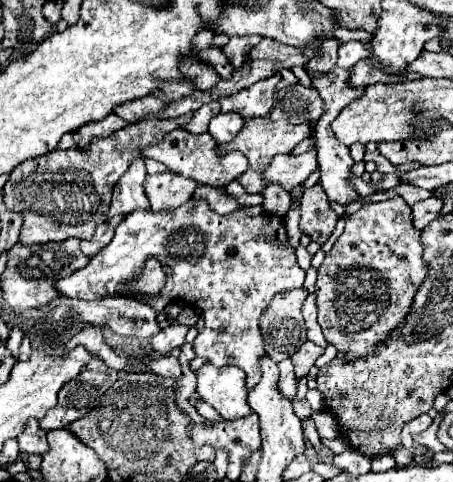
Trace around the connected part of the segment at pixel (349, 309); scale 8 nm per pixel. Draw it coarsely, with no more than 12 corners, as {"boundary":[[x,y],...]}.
{"boundary":[[364,205],[326,253],[318,323],[346,363],[428,275],[412,205]]}

